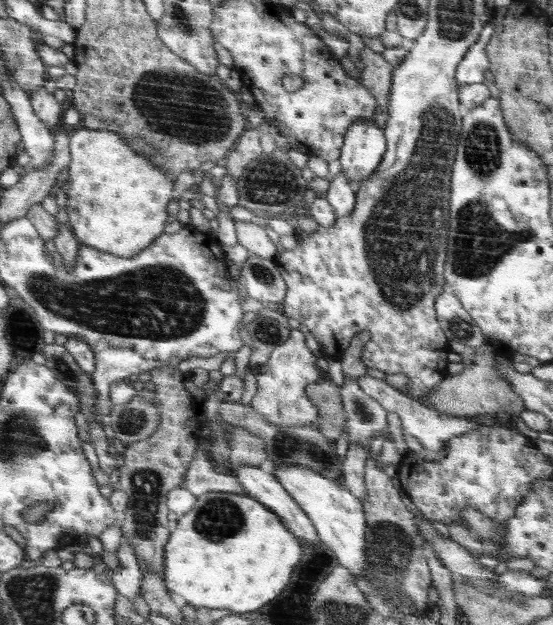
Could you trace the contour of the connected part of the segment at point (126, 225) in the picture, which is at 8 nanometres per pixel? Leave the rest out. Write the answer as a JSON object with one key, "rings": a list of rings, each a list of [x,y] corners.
{"rings":[[[76,128],[69,137],[69,176],[61,189],[67,194],[68,225],[79,245],[132,258],[164,232],[164,218],[168,218],[166,206],[172,200],[174,184],[156,170],[156,165],[124,144],[126,139],[114,131]]]}

